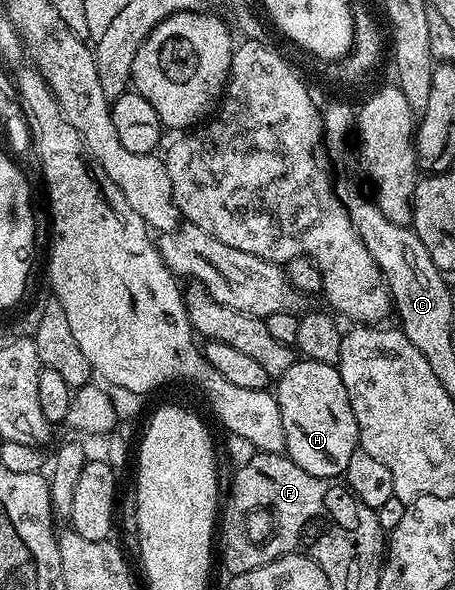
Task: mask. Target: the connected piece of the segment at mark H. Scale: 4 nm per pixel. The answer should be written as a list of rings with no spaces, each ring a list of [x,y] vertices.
[[[295,359],[282,376],[277,377],[276,395],[280,406],[280,418],[284,418],[285,455],[289,456],[300,470],[308,470],[313,476],[329,476],[338,478],[343,475],[352,454],[359,451],[358,427],[356,414],[352,414],[352,402],[348,398],[348,390],[340,378],[337,367],[324,362]]]

